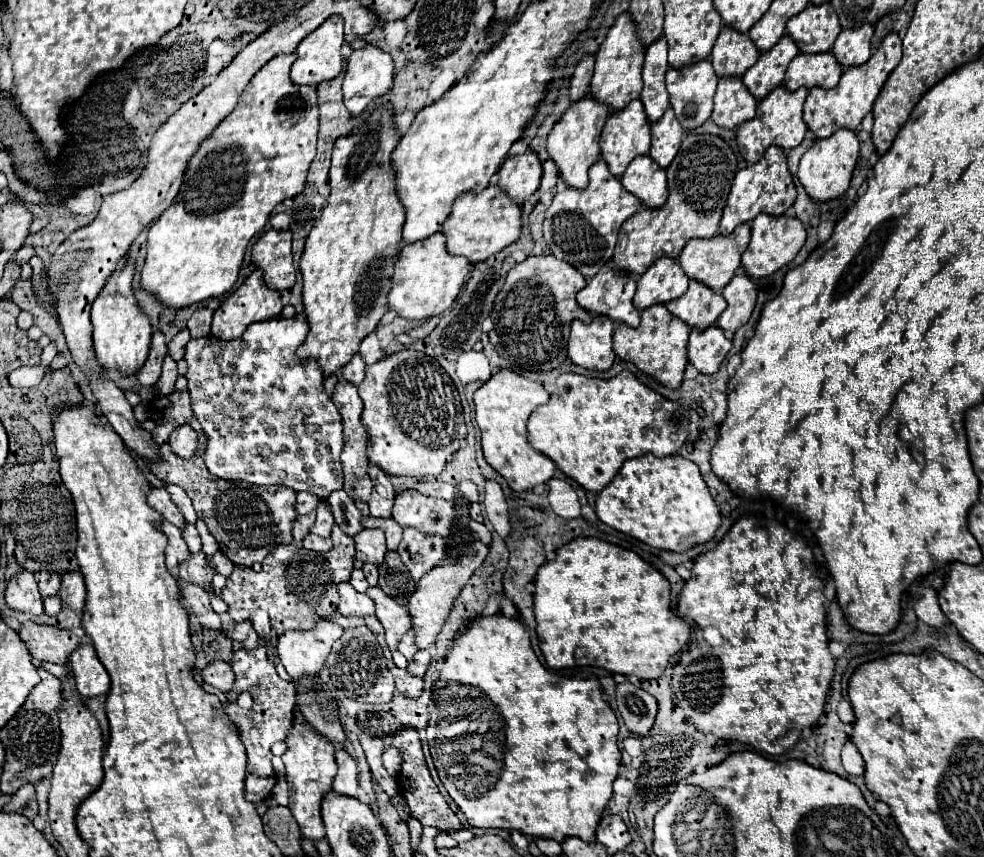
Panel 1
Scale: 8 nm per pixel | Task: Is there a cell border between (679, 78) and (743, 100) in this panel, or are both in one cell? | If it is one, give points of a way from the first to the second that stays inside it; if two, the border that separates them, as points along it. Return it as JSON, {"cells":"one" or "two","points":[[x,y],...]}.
{"cells":"two","points":[[711,118],[714,109],[714,98],[716,88],[718,85],[718,78]]}

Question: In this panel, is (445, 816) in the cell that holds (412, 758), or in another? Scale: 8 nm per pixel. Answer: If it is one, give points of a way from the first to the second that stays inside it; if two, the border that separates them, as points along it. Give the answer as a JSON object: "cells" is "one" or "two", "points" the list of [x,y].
{"cells":"one","points":[[430,796]]}

